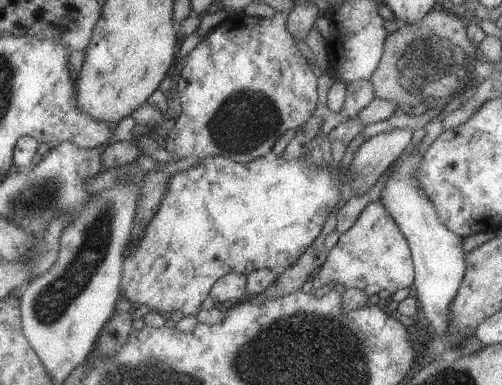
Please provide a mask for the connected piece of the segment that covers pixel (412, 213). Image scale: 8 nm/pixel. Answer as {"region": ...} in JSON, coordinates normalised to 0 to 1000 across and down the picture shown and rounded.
{"region":[[[865,304],[849,327],[849,345],[831,387],[827,392],[813,395],[811,387],[803,392],[801,403],[787,418],[787,434],[775,462],[771,465],[763,494],[755,509],[755,525],[771,543],[771,551],[779,558],[783,577],[795,590],[795,603],[807,616],[811,626],[817,668],[821,675],[821,688],[825,696],[825,730],[823,745],[827,745],[827,761],[831,764],[831,777],[835,792],[839,792],[843,805],[843,821],[855,834],[859,855],[867,862],[871,873],[886,873],[896,865],[896,795],[914,753],[918,730],[924,727],[924,712],[928,704],[928,686],[924,678],[924,657],[918,647],[920,621],[910,610],[904,610],[898,600],[892,600],[871,566],[865,540],[859,527],[845,512],[845,504],[833,491],[829,481],[829,457],[825,444],[837,423],[845,387],[853,382],[855,374],[867,364],[867,356],[880,338],[880,314]]]}

